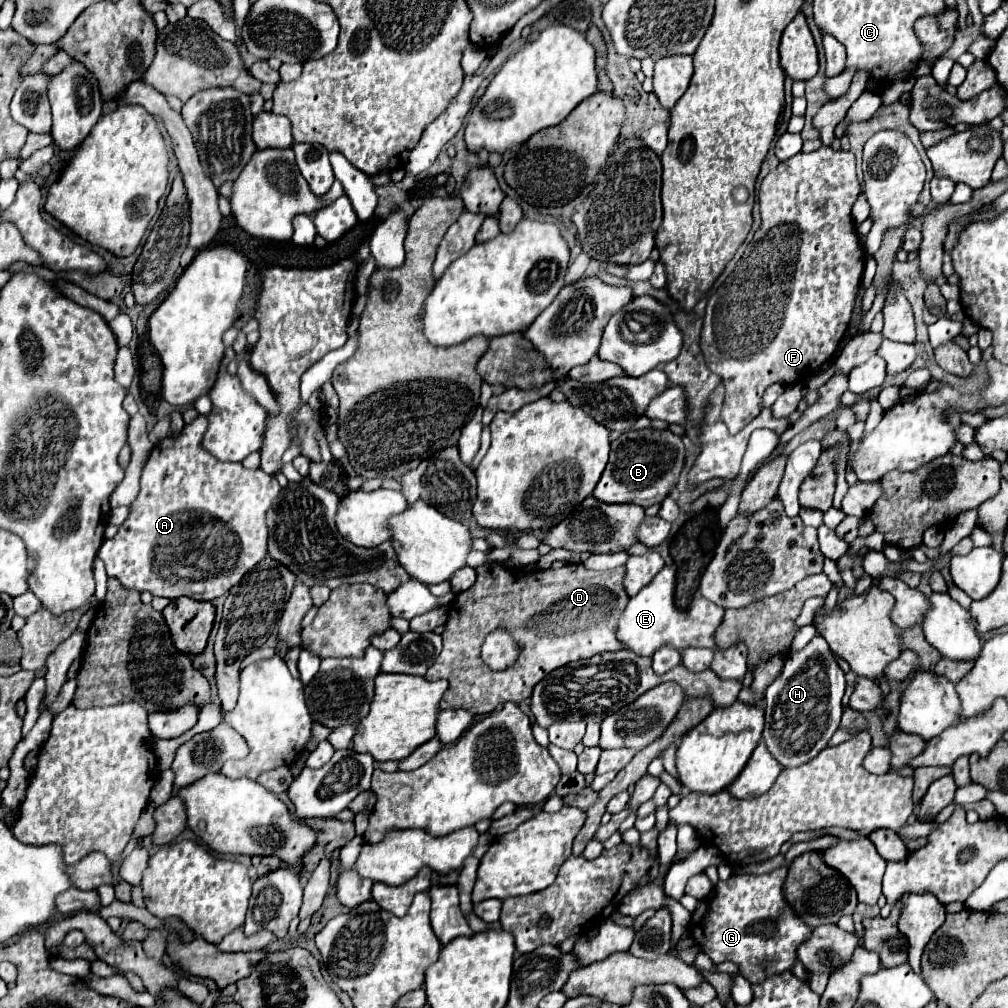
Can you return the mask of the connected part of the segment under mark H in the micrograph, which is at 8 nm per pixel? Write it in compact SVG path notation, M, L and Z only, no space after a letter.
M816 635L802 651L788 655L784 671L766 689L766 723L762 733L768 751L784 769L800 767L812 761L828 745L840 727L844 691L844 673L836 665L834 653L820 635Z

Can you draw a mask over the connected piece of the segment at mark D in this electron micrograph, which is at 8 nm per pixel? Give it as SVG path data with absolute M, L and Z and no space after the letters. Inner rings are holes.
M496 561L476 567L476 583L474 583L470 589L458 593L458 597L454 597L454 603L450 603L450 607L448 607L448 621L446 621L446 625L444 625L446 631L442 633L444 649L442 649L442 653L436 657L436 661L434 661L434 665L428 669L428 673L424 675L428 681L446 679L446 681L450 683L450 687L448 687L446 693L442 695L444 699L440 701L440 709L466 709L466 711L470 711L472 715L488 715L488 713L492 713L492 711L496 709L496 705L502 705L502 703L506 703L506 701L520 703L520 701L528 699L528 697L532 695L534 685L536 685L542 677L546 677L550 671L554 671L554 669L558 669L558 667L562 667L562 665L568 665L568 663L572 663L572 661L590 659L592 655L598 655L598 653L604 653L604 651L618 651L618 649L622 649L622 643L618 643L618 639L616 639L616 623L618 623L622 611L626 609L626 603L628 603L628 595L626 595L626 591L624 591L622 579L624 579L624 567L616 567L616 569L608 569L608 571L590 571L590 569L586 569L582 563L568 563L568 565L560 567L560 569L546 569L546 571L536 569L536 571L532 571L530 575L528 575L528 573L522 573L522 571L506 571L506 567L504 567L502 563L496 563ZM500 627L506 629L506 631L510 631L510 635L514 635L514 641L520 645L520 655L518 655L518 659L516 659L514 665L510 665L510 667L506 667L506 669L502 669L502 671L492 671L492 669L482 661L482 657L480 657L480 647L482 647L486 635L488 635L490 631L494 631L494 629L500 629Z

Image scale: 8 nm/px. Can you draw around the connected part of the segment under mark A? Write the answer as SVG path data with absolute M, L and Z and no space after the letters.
M196 417L190 425L184 425L182 433L178 437L166 437L164 441L156 443L144 469L142 469L142 477L140 477L140 493L134 499L134 503L130 505L130 513L126 517L126 521L120 525L116 537L106 539L98 551L98 557L104 561L106 565L106 573L108 577L116 577L124 587L128 589L136 589L136 591L150 591L156 597L168 597L168 599L178 599L178 597L190 597L196 601L212 601L224 593L228 593L236 583L240 583L240 579L266 557L266 539L268 539L268 531L266 531L266 523L264 523L264 515L272 503L272 499L278 495L280 485L272 475L266 475L262 469L246 469L242 467L242 463L222 463L218 459L214 459L212 455L208 455L208 451L204 451L200 447L202 435L208 429L208 421L206 417Z

